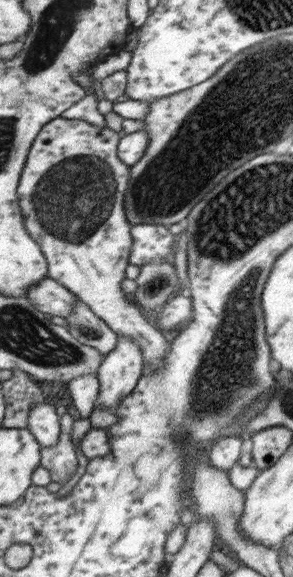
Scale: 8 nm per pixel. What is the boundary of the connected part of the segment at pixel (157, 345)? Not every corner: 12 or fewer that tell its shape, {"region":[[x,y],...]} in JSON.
{"region":[[58,116],[17,192],[49,278],[143,373],[160,329],[124,298],[133,244],[121,134]]}

